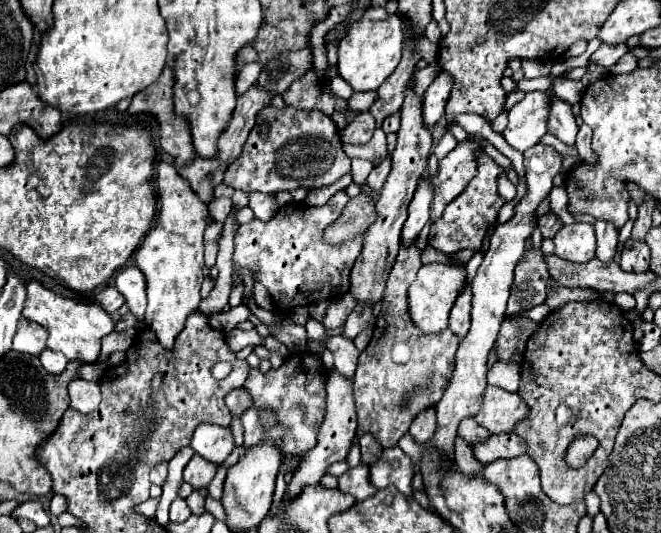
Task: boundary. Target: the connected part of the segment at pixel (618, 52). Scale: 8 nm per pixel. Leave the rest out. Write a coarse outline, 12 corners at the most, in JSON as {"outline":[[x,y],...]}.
{"outline":[[601,44],[591,60],[609,68],[625,52],[627,44]]}

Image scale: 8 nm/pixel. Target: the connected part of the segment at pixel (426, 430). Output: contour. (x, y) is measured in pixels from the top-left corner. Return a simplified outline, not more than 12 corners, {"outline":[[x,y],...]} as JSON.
{"outline":[[435,406],[413,420],[409,434],[425,444],[437,430]]}

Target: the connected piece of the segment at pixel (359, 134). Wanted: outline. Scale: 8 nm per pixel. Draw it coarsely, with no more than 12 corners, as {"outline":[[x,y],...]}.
{"outline":[[361,112],[339,134],[343,144],[367,144],[375,130]]}

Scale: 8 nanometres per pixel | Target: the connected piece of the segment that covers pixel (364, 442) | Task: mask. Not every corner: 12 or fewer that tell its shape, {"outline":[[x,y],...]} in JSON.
{"outline":[[363,434],[361,462],[369,464],[381,454],[381,446],[373,434]]}

